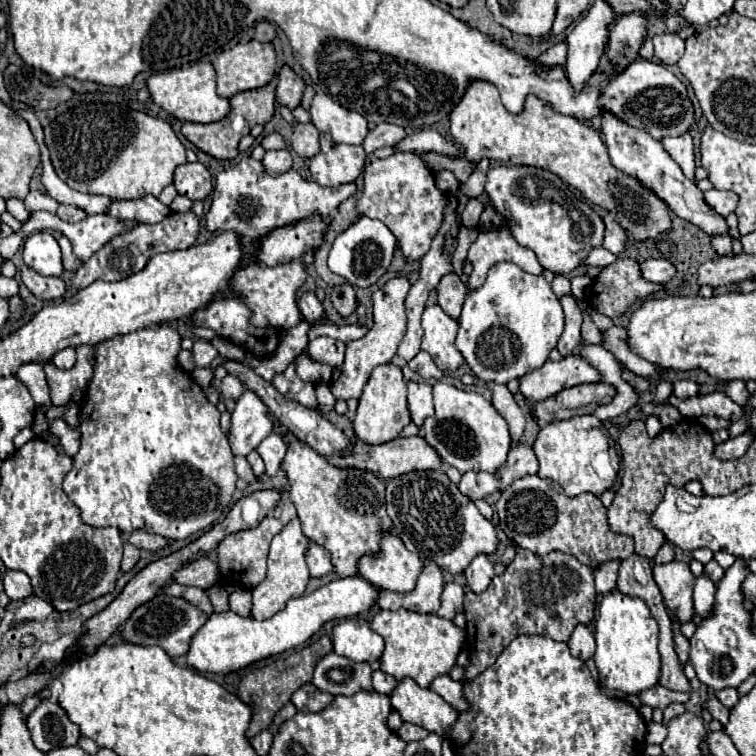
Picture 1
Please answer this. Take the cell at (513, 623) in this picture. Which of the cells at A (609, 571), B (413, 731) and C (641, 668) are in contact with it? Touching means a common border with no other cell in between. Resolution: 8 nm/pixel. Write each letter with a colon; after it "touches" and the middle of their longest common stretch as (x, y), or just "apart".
A: touches (594, 583)
B: apart
C: touches (594, 613)

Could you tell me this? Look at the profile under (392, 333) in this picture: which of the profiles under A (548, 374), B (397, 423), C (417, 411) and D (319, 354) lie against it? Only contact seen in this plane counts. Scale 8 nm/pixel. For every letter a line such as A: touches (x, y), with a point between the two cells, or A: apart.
A: apart
B: touches (370, 374)
C: apart
D: touches (343, 356)

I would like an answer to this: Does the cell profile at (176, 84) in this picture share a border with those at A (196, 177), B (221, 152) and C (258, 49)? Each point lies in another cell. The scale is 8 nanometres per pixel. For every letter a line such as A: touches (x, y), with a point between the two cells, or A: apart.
A: apart
B: touches (211, 121)
C: touches (215, 82)

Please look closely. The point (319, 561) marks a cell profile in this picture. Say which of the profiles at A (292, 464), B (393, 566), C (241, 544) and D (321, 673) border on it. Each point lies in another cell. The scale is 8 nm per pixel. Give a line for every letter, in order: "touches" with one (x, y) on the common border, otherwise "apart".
A: touches (327, 550)
B: apart
C: apart
D: apart

